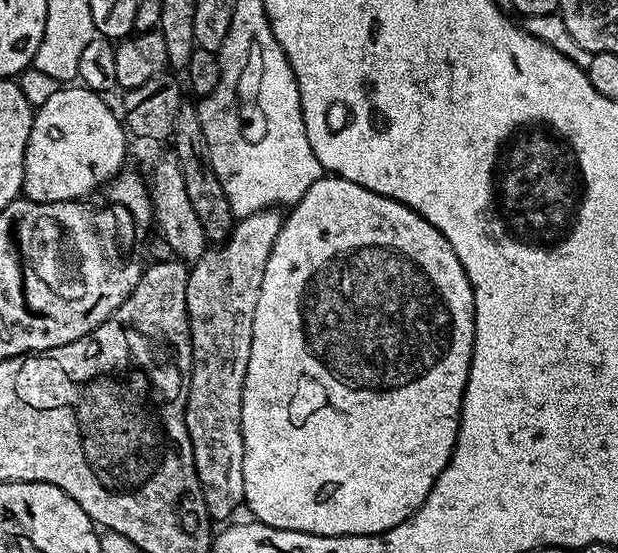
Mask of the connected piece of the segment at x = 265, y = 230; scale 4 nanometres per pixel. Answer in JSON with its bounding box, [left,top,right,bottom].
[186,209,283,519]

